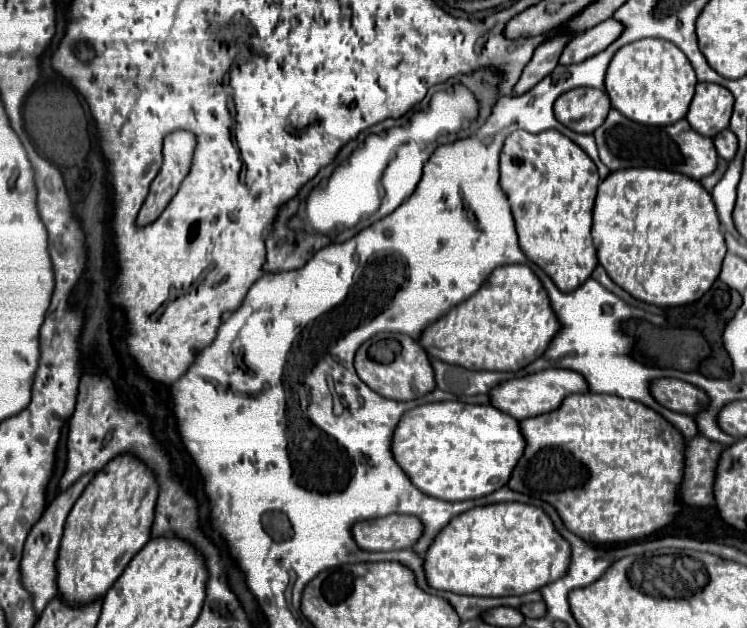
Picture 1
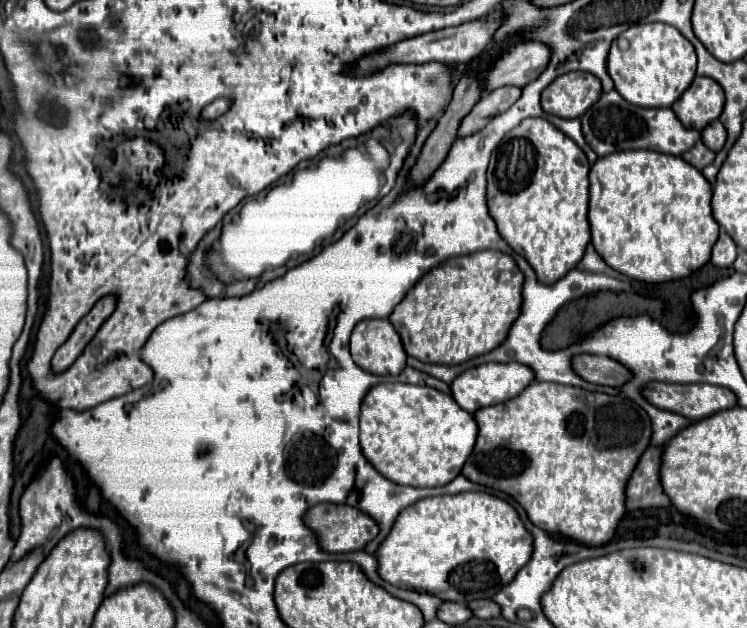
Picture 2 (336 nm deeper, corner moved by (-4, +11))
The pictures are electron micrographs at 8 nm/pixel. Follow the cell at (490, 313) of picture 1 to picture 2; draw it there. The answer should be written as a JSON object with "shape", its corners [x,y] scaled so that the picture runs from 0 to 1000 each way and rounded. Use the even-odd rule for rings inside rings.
{"shape":[[[643,398],[621,408],[608,408],[570,433],[541,471],[541,478],[525,494],[519,510],[538,538],[538,551],[546,567],[573,580],[616,580],[635,567],[651,564],[672,548],[685,513],[696,500],[699,487],[699,449],[701,439],[691,417],[667,398]]]}

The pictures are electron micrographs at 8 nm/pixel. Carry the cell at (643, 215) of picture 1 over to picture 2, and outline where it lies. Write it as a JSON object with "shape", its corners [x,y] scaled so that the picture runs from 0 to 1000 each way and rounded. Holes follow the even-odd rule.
{"shape":[[[835,239],[801,252],[790,268],[787,354],[793,389],[809,417],[859,449],[921,439],[950,414],[961,357],[950,331],[953,296],[910,248]]]}

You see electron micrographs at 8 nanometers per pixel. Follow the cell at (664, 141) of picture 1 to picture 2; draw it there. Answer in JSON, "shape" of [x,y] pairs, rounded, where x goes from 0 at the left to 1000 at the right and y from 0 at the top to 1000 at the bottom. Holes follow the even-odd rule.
{"shape":[[[825,143],[806,150],[803,159],[776,188],[776,194],[782,223],[801,248],[814,248],[817,242],[849,239],[849,236],[910,248],[913,242],[924,239],[929,226],[937,220],[937,210],[921,207],[910,197],[900,172],[857,172],[838,162]]]}

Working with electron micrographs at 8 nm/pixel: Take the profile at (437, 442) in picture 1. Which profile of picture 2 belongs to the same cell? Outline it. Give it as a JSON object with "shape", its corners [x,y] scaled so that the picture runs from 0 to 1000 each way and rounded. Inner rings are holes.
{"shape":[[[511,608],[493,621],[482,646],[482,713],[498,742],[530,771],[544,774],[592,774],[608,764],[618,739],[632,720],[637,704],[637,669],[629,656],[618,653],[605,631],[592,627],[573,615],[538,611],[538,608]]]}

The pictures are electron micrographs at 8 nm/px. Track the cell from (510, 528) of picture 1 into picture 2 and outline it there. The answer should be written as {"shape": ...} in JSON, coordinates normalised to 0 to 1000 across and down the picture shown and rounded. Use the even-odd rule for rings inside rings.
{"shape":[[[618,783],[565,793],[541,809],[530,825],[522,854],[506,869],[503,892],[509,920],[519,930],[621,962],[629,955],[659,952],[675,930],[685,927],[691,911],[710,892],[710,882],[712,854],[680,799],[651,783]]]}

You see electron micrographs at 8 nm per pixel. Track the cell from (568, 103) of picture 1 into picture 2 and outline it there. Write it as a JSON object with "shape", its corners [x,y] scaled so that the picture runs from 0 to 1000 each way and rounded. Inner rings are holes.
{"shape":[[[787,115],[747,121],[726,146],[728,178],[747,188],[776,188],[806,150],[803,127]]]}

